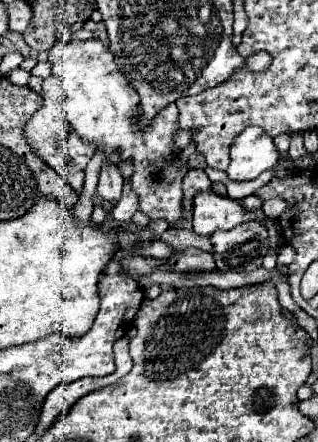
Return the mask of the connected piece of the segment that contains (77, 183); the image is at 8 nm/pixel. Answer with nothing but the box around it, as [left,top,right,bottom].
[24,76,84,192]

